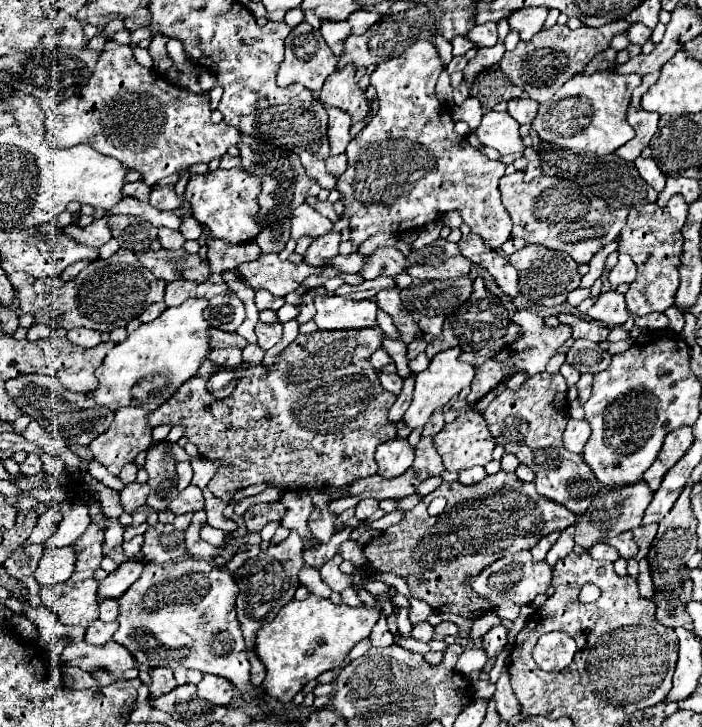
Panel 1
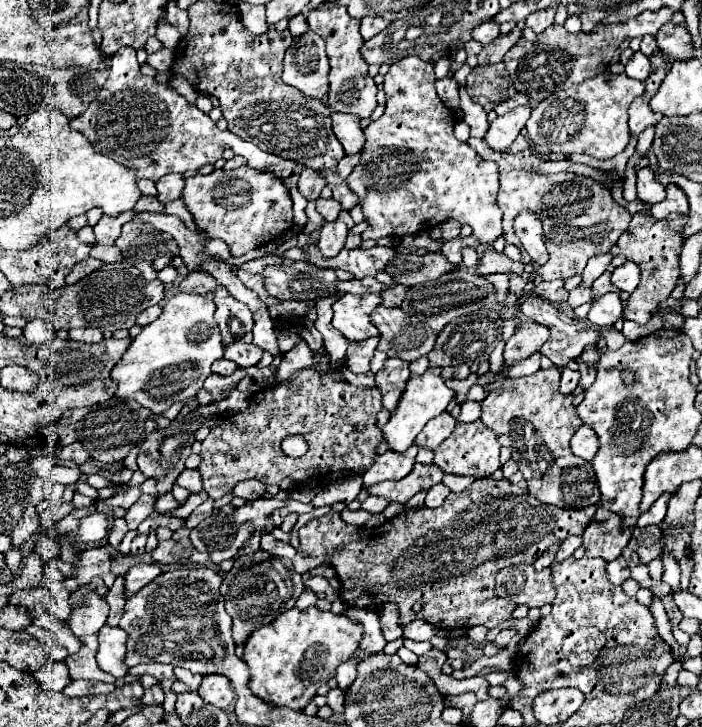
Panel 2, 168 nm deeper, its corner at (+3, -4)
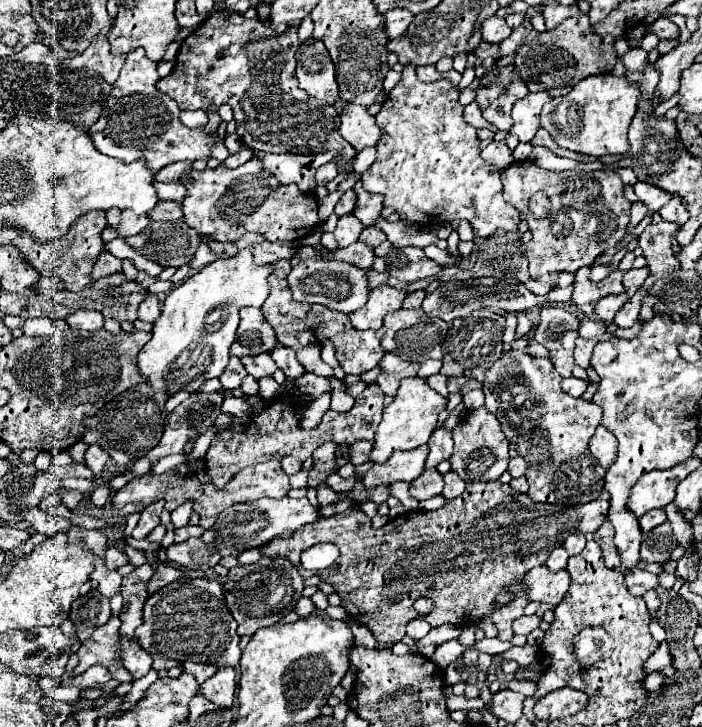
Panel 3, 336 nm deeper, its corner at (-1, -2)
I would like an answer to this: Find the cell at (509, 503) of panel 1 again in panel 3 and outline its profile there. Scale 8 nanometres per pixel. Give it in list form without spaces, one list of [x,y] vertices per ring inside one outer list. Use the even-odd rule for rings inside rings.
[[[500,481],[468,483],[460,497],[448,501],[438,511],[410,511],[410,513],[398,515],[396,519],[388,521],[380,529],[370,527],[370,519],[362,511],[354,511],[354,509],[346,511],[342,517],[338,515],[338,519],[336,519],[336,515],[322,517],[320,523],[304,525],[304,527],[300,527],[300,531],[294,531],[286,539],[276,537],[270,543],[266,543],[262,547],[262,557],[266,557],[266,559],[284,557],[300,571],[300,575],[304,575],[304,569],[300,565],[300,553],[304,549],[312,547],[312,543],[320,543],[320,541],[334,543],[340,549],[340,557],[336,559],[336,563],[332,567],[318,571],[316,575],[324,583],[330,583],[334,587],[334,591],[342,599],[342,607],[350,613],[350,617],[354,621],[368,627],[380,645],[390,647],[390,645],[402,641],[408,621],[412,621],[414,617],[422,617],[414,609],[414,601],[420,597],[428,597],[434,601],[434,609],[428,613],[428,623],[432,627],[438,627],[444,623],[464,627],[464,625],[478,623],[488,615],[494,621],[494,625],[498,627],[498,639],[512,641],[512,637],[514,637],[512,623],[524,615],[524,607],[530,603],[528,593],[522,587],[524,575],[532,567],[546,563],[550,551],[560,547],[568,535],[572,535],[572,533],[588,535],[588,533],[598,531],[598,527],[608,517],[608,507],[610,507],[608,491],[602,491],[598,499],[594,499],[592,503],[586,503],[586,505],[556,507],[556,505],[548,505],[548,503],[534,503],[532,499],[528,499],[528,495],[516,493],[510,485],[504,485]],[[504,585],[510,585],[514,589],[516,599],[506,607],[492,609],[494,599],[502,591]]]

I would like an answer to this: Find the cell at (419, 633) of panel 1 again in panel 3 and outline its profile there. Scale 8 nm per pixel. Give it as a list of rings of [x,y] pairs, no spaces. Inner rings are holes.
[[[416,617],[416,619],[412,619],[412,621],[408,623],[408,627],[406,627],[406,635],[414,637],[414,639],[422,639],[430,629],[432,629],[432,627],[430,627],[428,621]]]

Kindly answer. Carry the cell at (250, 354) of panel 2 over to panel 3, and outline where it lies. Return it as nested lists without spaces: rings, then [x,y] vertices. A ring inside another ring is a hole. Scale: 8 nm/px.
[[[262,353],[256,357],[242,357],[242,365],[256,381],[260,381],[262,377],[272,377],[274,371],[278,369],[276,363],[272,363],[270,353]]]

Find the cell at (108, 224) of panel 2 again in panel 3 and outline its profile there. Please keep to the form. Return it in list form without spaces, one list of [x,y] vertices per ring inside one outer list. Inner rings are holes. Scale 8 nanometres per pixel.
[[[124,211],[118,231],[122,233],[122,237],[130,237],[130,235],[138,235],[148,225],[150,225],[148,215],[136,215],[134,211]]]

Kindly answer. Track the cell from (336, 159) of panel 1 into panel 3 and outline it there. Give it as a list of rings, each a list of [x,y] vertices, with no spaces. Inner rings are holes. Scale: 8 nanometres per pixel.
[[[368,147],[368,149],[360,151],[356,155],[356,161],[354,161],[354,173],[364,173],[374,161],[376,161],[376,149],[374,147]]]

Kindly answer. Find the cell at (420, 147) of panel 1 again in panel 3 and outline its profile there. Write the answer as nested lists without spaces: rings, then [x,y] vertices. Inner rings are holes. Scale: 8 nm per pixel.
[[[408,65],[402,69],[400,83],[388,93],[386,103],[376,115],[376,123],[382,129],[376,163],[362,173],[362,185],[368,193],[384,195],[384,207],[392,207],[400,213],[402,221],[420,223],[422,227],[440,227],[454,219],[466,219],[476,237],[486,238],[494,231],[516,231],[518,209],[502,199],[500,171],[480,157],[480,139],[476,127],[468,125],[462,117],[464,107],[458,103],[458,87],[448,79],[434,83],[422,83],[416,77],[416,67]]]

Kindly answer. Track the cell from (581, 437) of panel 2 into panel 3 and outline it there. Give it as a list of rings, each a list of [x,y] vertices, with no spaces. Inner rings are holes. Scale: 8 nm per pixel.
[[[598,425],[594,437],[590,439],[590,451],[600,461],[600,465],[608,469],[616,461],[616,437],[608,429]]]

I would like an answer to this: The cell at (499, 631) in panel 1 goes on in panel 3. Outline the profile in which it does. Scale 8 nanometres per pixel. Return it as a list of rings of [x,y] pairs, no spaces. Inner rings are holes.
[[[530,615],[530,617],[520,617],[516,619],[514,623],[514,633],[516,635],[530,635],[534,629],[538,629],[542,623],[542,617],[540,615]]]

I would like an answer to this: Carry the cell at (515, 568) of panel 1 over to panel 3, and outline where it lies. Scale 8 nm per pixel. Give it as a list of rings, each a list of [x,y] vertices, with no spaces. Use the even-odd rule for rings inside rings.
[[[538,565],[524,577],[524,587],[528,587],[530,601],[558,605],[566,595],[570,585],[570,575],[566,571],[552,573],[546,565]]]

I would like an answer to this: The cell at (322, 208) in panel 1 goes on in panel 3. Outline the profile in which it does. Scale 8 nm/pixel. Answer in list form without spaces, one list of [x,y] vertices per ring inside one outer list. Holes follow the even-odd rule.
[[[350,189],[350,191],[346,191],[344,195],[342,195],[342,199],[338,201],[338,205],[336,205],[336,215],[346,215],[346,213],[352,213],[354,211],[354,207],[356,207],[356,193]]]

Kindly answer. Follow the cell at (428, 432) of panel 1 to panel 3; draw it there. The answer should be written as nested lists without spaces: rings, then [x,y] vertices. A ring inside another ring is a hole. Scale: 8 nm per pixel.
[[[444,427],[436,429],[428,441],[430,445],[430,453],[428,453],[428,459],[426,459],[426,469],[434,469],[440,461],[444,459],[450,459],[452,457],[452,433],[446,431]]]

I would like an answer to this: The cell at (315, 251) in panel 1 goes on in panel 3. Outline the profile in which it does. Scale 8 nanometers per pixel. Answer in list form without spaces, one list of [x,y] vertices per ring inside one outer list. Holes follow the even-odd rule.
[[[344,215],[338,221],[334,237],[336,237],[336,241],[338,241],[340,247],[348,247],[348,245],[352,245],[352,243],[358,241],[362,229],[364,229],[364,225],[354,215]]]

